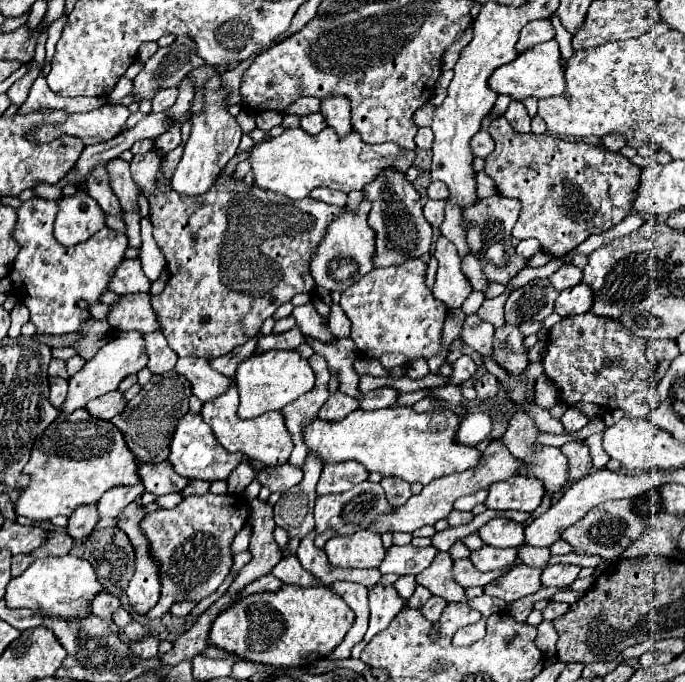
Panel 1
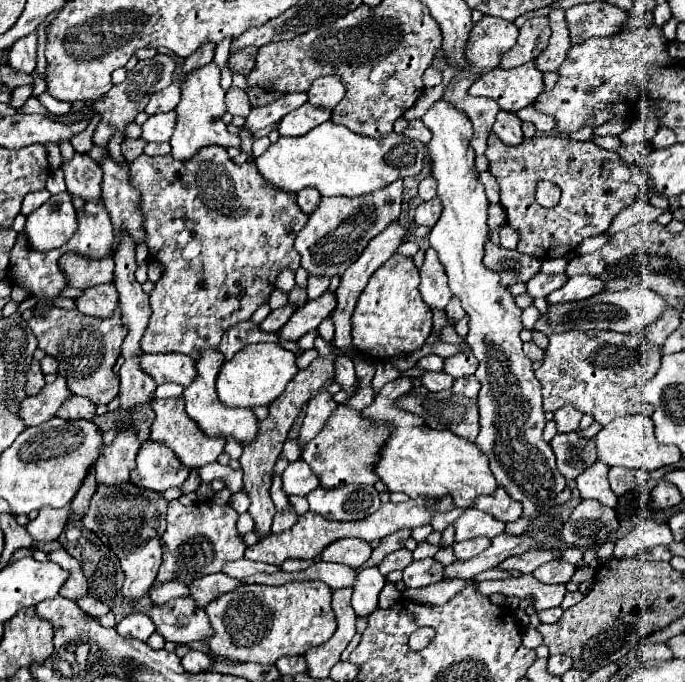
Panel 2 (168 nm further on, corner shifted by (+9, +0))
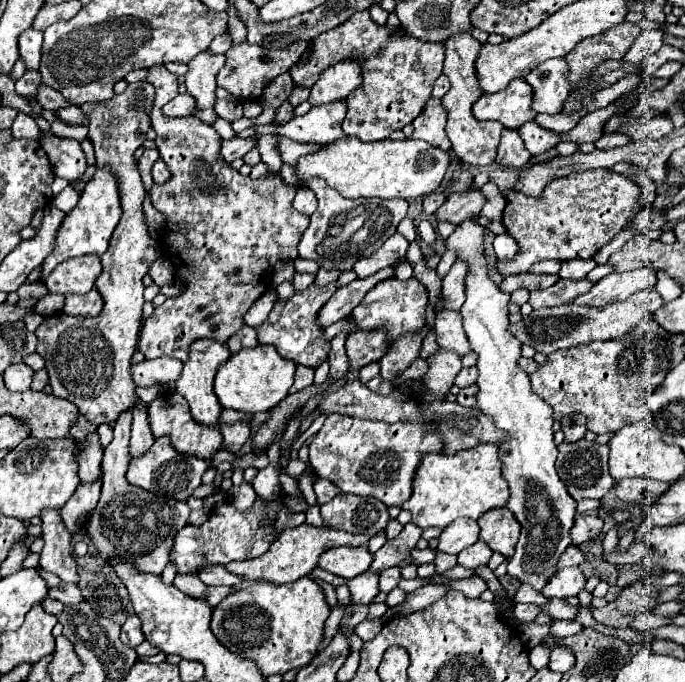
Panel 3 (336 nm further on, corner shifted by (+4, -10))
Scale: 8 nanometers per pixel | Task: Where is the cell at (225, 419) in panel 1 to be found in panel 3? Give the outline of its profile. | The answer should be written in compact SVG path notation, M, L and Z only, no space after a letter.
M197 340L191 344L191 352L189 352L189 360L185 362L185 370L179 376L177 382L177 392L189 402L191 406L191 416L197 424L201 426L219 426L219 418L221 418L221 404L213 392L213 380L215 374L219 370L221 364L225 364L229 360L229 350L225 344L215 342L215 340Z

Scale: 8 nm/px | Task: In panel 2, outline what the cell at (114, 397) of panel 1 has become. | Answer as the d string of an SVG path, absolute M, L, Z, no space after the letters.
M70 396L62 408L58 408L56 416L64 420L92 420L96 414L96 406L84 396Z

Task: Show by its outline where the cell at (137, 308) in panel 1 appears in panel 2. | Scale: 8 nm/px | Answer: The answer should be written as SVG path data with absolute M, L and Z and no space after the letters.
M98 284L94 288L88 288L74 300L76 310L88 316L96 318L108 318L112 316L114 308L118 306L118 292L114 284Z

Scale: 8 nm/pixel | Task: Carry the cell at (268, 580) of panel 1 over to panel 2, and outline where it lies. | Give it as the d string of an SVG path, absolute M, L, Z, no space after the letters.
M222 572L218 574L210 574L210 576L202 576L200 580L194 580L194 584L190 584L190 594L194 596L198 606L206 606L210 604L214 598L218 598L224 592L232 592L234 588L238 588L240 582L236 578L230 578Z

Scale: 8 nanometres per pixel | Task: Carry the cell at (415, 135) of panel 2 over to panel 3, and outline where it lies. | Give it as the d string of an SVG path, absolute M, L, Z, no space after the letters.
M429 98L425 110L413 120L413 126L415 126L413 138L415 140L425 140L435 148L449 150L451 142L445 134L445 120L447 120L447 116L445 116L445 110L441 106L441 100L439 98Z

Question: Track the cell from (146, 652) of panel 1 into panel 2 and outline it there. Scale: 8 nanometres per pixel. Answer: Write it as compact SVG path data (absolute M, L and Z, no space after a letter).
M130 614L116 626L116 630L124 638L138 638L146 642L148 636L154 632L154 622L150 622L146 614Z

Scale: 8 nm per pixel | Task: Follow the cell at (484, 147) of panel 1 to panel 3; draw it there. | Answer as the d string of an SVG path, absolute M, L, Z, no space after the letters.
M469 30L457 32L455 36L447 38L447 42L445 42L443 74L449 78L451 88L441 98L441 104L447 112L447 136L453 144L453 152L465 164L471 164L471 166L489 166L489 164L493 164L495 154L497 154L497 146L499 146L499 138L501 138L501 130L503 130L503 124L499 124L495 120L487 120L487 122L477 120L471 112L471 106L483 94L483 90L479 86L477 70L475 70L475 60L479 56L481 46L483 44L479 40L475 40Z

